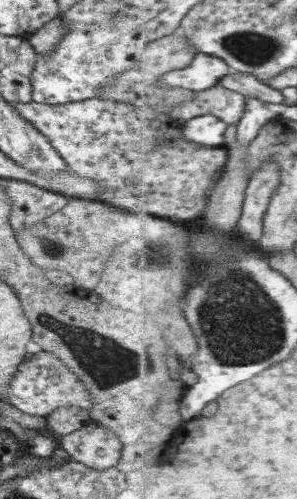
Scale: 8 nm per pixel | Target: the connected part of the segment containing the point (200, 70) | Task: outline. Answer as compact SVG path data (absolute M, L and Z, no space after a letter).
M201 52L187 69L167 74L166 86L205 91L216 86L223 76L232 71L233 68L223 58Z

